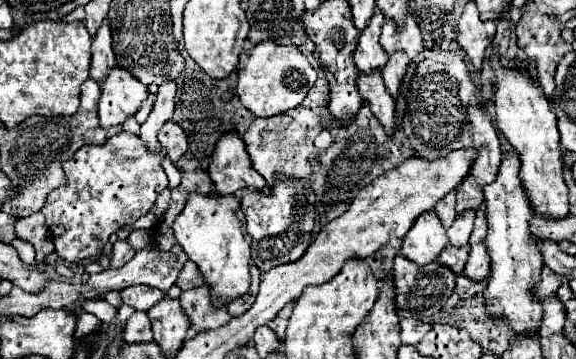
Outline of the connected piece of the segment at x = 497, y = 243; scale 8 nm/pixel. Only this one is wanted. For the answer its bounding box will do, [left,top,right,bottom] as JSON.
[484,150,544,334]

